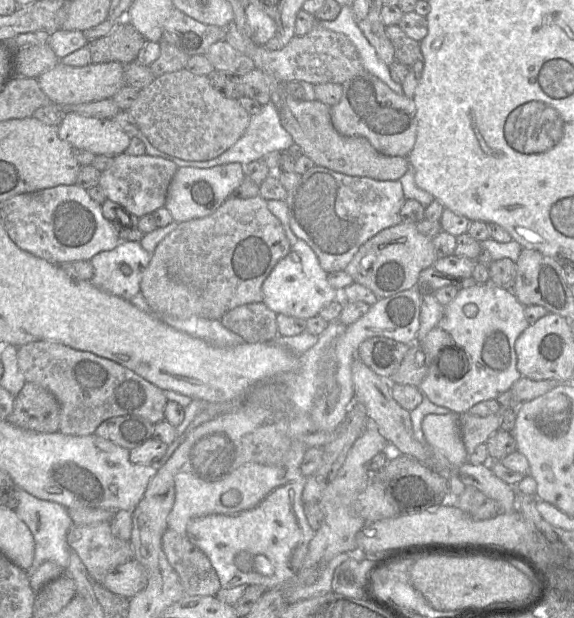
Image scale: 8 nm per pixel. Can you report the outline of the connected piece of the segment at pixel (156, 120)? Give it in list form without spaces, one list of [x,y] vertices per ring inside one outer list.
[[[186,68],[157,76],[139,90],[138,98],[127,111],[155,148],[185,161],[207,161],[220,156],[245,133],[251,117],[238,100],[229,99],[216,90],[208,76],[194,74]]]

